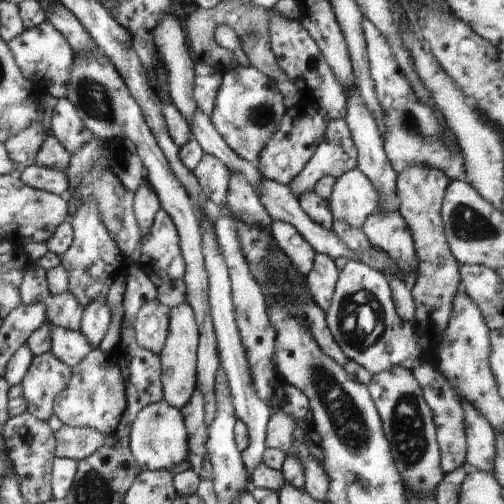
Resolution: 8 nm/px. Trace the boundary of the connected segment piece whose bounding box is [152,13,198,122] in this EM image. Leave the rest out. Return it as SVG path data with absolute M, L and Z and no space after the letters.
M165 15L166 18L152 32L154 41L162 59L168 66L169 92L174 106L187 122L196 112L194 102L194 62L190 58L182 26L176 16Z

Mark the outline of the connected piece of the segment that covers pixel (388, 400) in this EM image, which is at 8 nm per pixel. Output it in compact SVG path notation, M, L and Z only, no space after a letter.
M394 366L388 372L372 375L367 388L378 408L386 440L390 444L391 454L407 493L412 492L416 496L432 496L436 486L444 480L446 473L440 464L441 453L432 410L426 404L423 391L410 368Z

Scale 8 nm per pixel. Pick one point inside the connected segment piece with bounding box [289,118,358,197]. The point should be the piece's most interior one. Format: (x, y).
(336, 154)

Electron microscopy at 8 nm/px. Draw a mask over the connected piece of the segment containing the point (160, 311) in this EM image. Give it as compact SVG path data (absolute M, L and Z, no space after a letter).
M157 299L148 302L136 314L132 328L136 342L153 354L160 355L164 349L170 328L170 308Z

